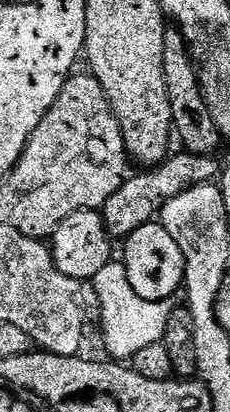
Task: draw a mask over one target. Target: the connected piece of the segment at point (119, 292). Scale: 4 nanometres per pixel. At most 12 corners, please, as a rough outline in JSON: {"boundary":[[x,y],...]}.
{"boundary":[[119,260],[91,280],[112,359],[162,341],[172,297],[147,301]]}

